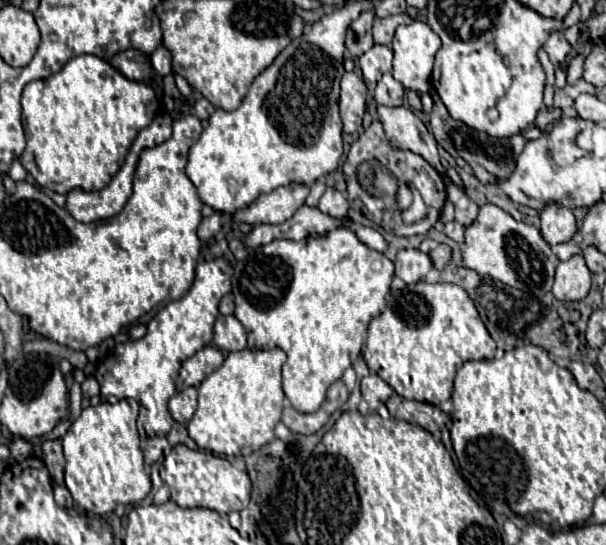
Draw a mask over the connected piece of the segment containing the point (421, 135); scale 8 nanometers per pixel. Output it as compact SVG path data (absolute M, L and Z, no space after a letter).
M380 105L378 119L384 125L390 147L408 149L422 155L430 165L438 167L438 171L444 175L444 167L440 165L434 135L430 135L426 125L410 109Z

